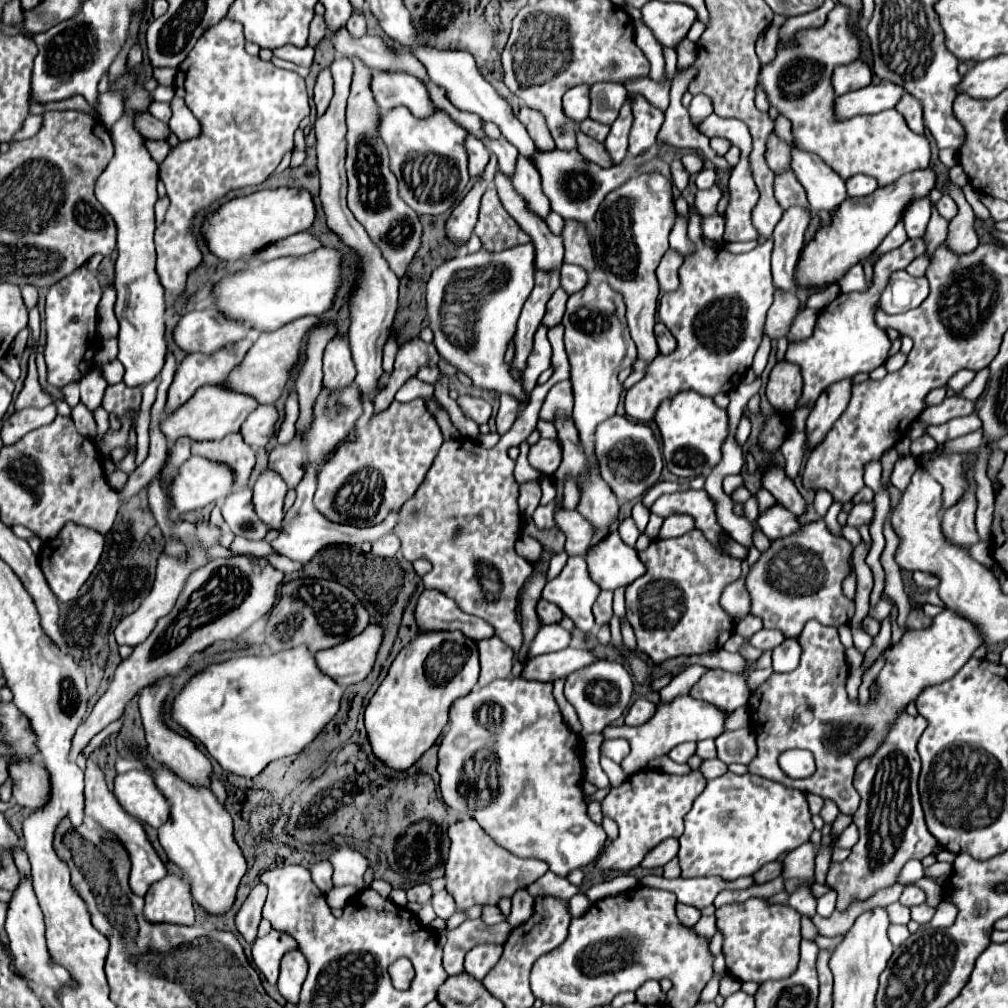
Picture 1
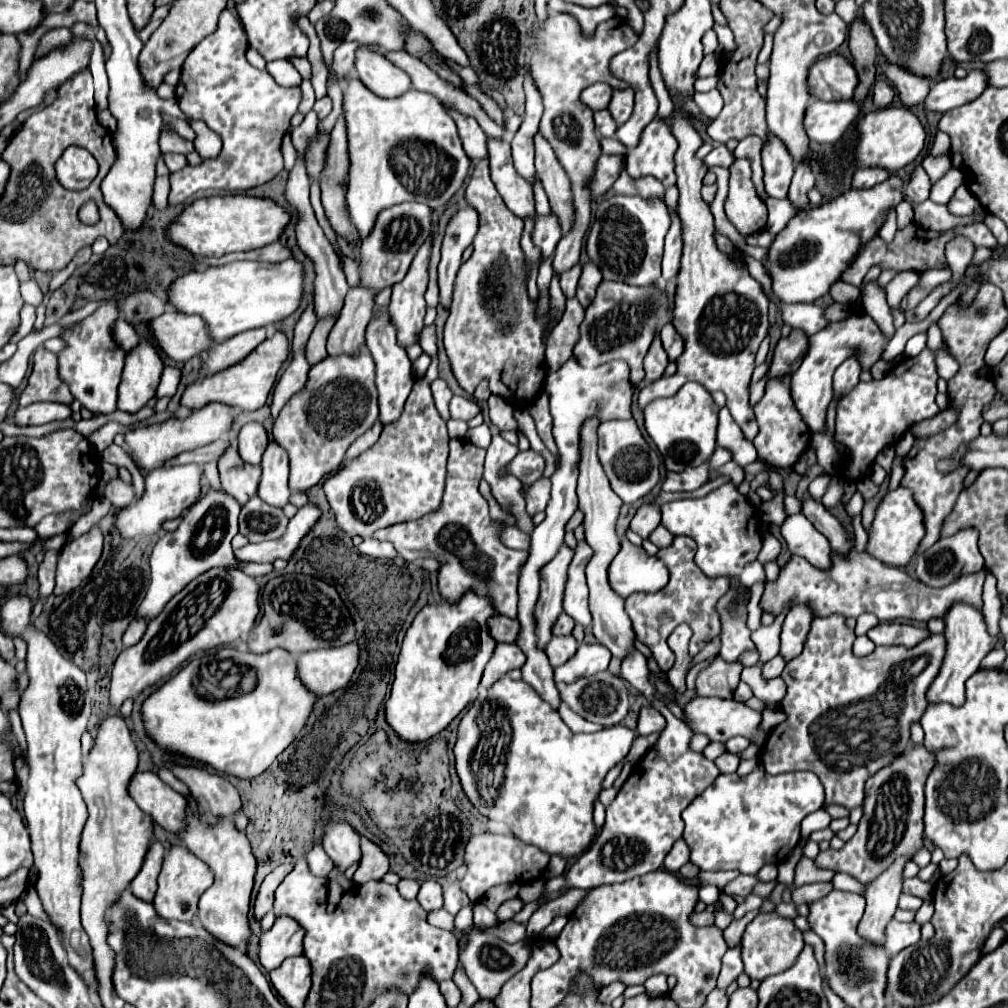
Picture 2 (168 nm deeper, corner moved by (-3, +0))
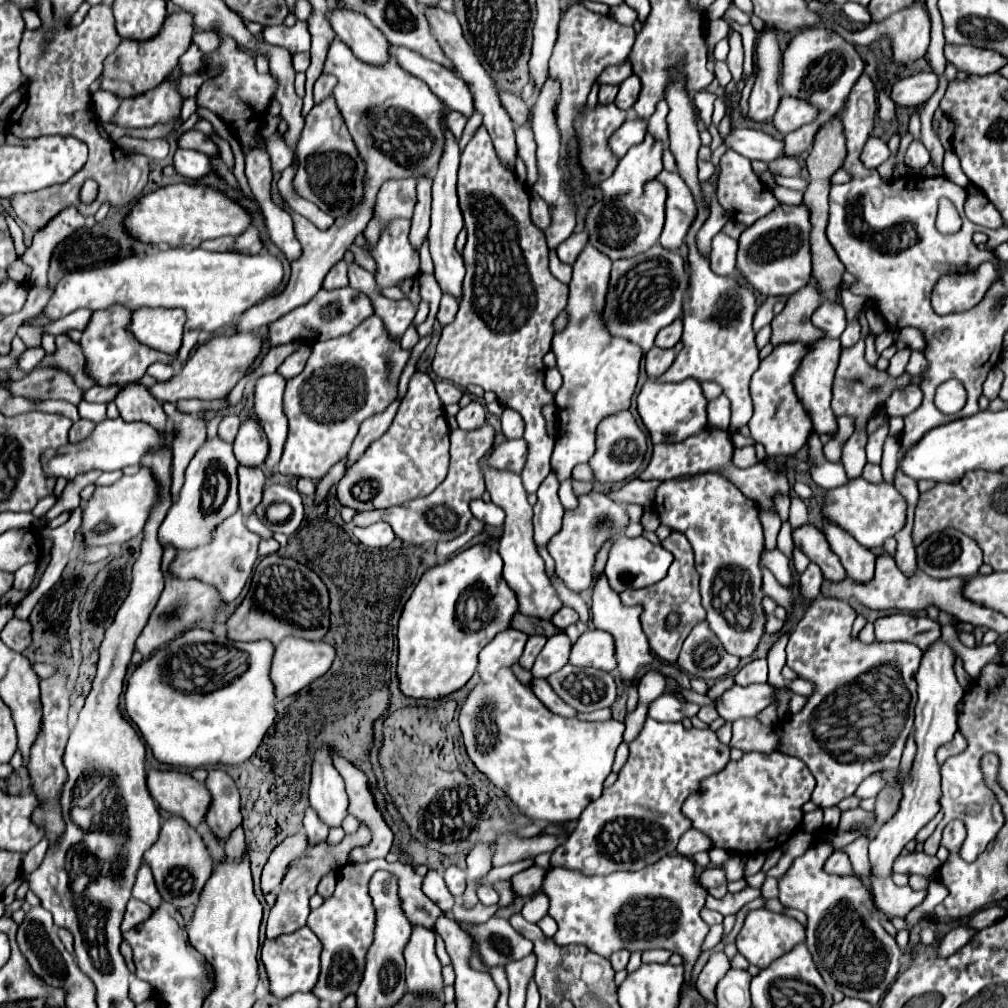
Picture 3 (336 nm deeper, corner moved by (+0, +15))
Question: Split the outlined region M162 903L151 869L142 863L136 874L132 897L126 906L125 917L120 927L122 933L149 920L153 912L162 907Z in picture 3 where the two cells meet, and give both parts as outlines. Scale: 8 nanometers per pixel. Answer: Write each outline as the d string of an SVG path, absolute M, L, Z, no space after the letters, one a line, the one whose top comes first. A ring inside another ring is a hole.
M142 863L137 871L132 898L141 900L144 904L151 906L153 911L162 907L163 901L156 888L151 869L145 863Z
M131 897L126 906L122 927L120 927L122 933L130 931L130 929L135 928L135 926L149 920L153 912L151 906L144 904L141 900Z

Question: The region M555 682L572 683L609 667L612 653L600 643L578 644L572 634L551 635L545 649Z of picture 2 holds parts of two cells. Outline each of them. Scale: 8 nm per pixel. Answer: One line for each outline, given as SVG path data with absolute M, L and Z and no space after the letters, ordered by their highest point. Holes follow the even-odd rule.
M572 634L568 635L551 635L545 649L546 656L552 668L562 666L570 657L574 656L579 644Z
M581 643L574 656L562 666L553 668L555 682L572 683L581 677L595 675L609 667L612 653L600 643Z

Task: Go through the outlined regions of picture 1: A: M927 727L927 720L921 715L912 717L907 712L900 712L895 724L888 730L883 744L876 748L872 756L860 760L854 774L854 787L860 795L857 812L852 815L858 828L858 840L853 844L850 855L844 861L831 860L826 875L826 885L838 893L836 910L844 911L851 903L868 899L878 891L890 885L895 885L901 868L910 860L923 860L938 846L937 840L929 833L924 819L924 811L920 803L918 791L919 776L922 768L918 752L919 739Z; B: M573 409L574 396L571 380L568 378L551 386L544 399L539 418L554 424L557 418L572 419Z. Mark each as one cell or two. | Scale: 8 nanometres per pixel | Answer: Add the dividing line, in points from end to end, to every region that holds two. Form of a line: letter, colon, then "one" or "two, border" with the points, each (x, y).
A: one
B: one

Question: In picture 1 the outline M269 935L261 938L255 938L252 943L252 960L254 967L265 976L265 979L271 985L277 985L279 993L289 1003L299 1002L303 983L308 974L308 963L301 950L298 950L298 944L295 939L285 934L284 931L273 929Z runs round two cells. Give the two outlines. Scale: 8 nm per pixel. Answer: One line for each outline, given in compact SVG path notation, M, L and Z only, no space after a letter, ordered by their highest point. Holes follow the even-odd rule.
M273 929L270 932L265 937L255 938L252 960L254 967L265 976L268 983L276 985L283 956L289 951L298 950L298 944L284 931Z
M301 950L289 951L283 956L276 987L289 1003L296 1004L299 1002L307 974L308 963Z

